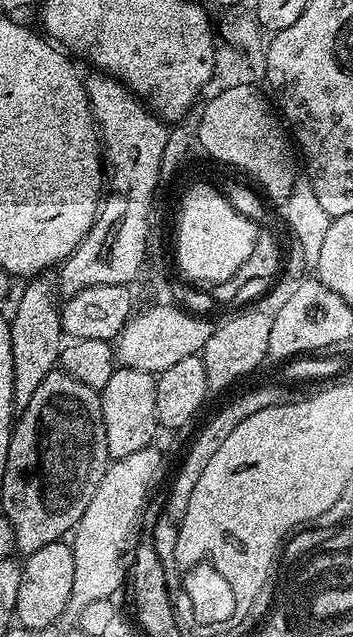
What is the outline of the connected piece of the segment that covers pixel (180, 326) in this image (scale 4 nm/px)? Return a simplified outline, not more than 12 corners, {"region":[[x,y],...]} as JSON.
{"region":[[166,303],[131,314],[121,366],[160,373],[202,352],[215,324]]}

